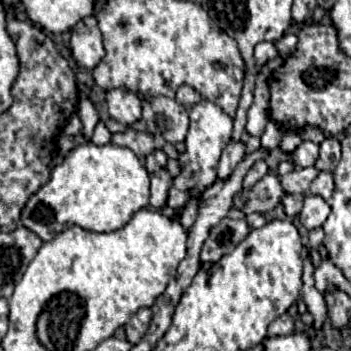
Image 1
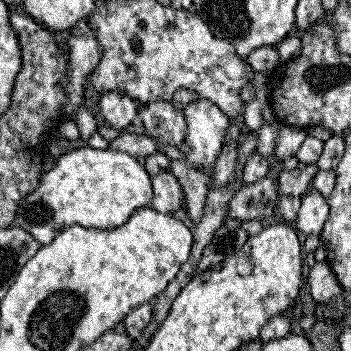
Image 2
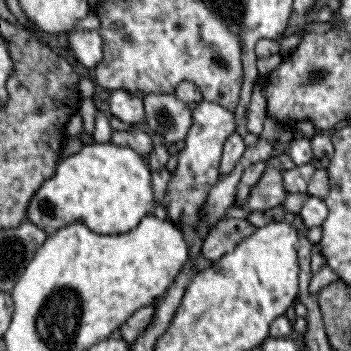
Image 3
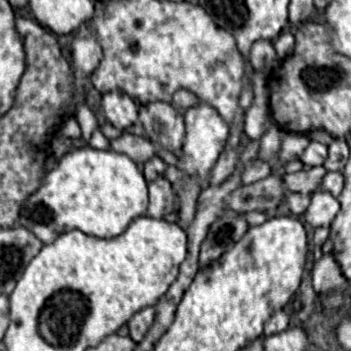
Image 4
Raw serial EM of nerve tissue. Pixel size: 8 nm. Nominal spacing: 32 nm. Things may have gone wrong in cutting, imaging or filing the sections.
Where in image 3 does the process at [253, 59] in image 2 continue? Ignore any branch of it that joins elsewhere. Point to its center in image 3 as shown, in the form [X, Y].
[264, 48]

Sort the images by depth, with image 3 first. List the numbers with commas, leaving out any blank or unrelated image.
3, 1, 4, 2

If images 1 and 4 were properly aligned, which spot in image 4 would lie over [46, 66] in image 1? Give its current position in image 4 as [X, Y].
[49, 68]

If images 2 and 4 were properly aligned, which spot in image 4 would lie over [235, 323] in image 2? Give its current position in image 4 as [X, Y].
[241, 320]

